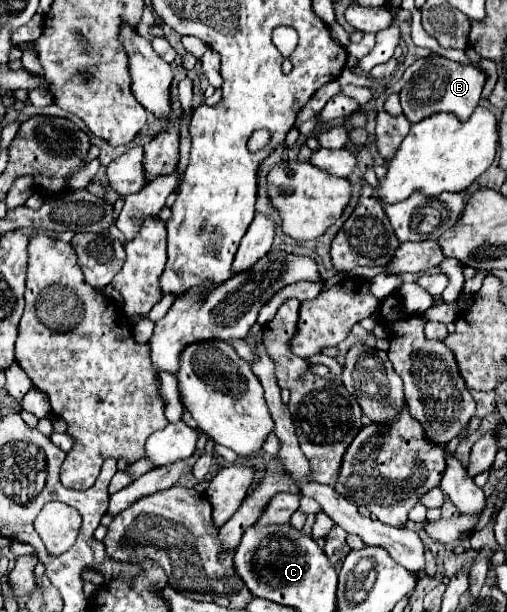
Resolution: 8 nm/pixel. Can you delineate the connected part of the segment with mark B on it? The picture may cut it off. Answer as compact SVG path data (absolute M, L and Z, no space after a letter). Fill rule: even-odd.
M436 57L422 71L418 71L412 77L412 81L400 91L400 101L402 101L404 115L410 119L410 123L418 123L424 117L430 117L434 113L448 111L448 113L458 115L458 119L466 121L472 115L472 111L476 109L478 101L480 101L484 83L486 83L486 73L480 67L462 65L462 63L450 61L446 57ZM422 87L438 87L438 93L432 99L428 99L428 101L420 101L420 99L414 97L414 91L422 89Z

